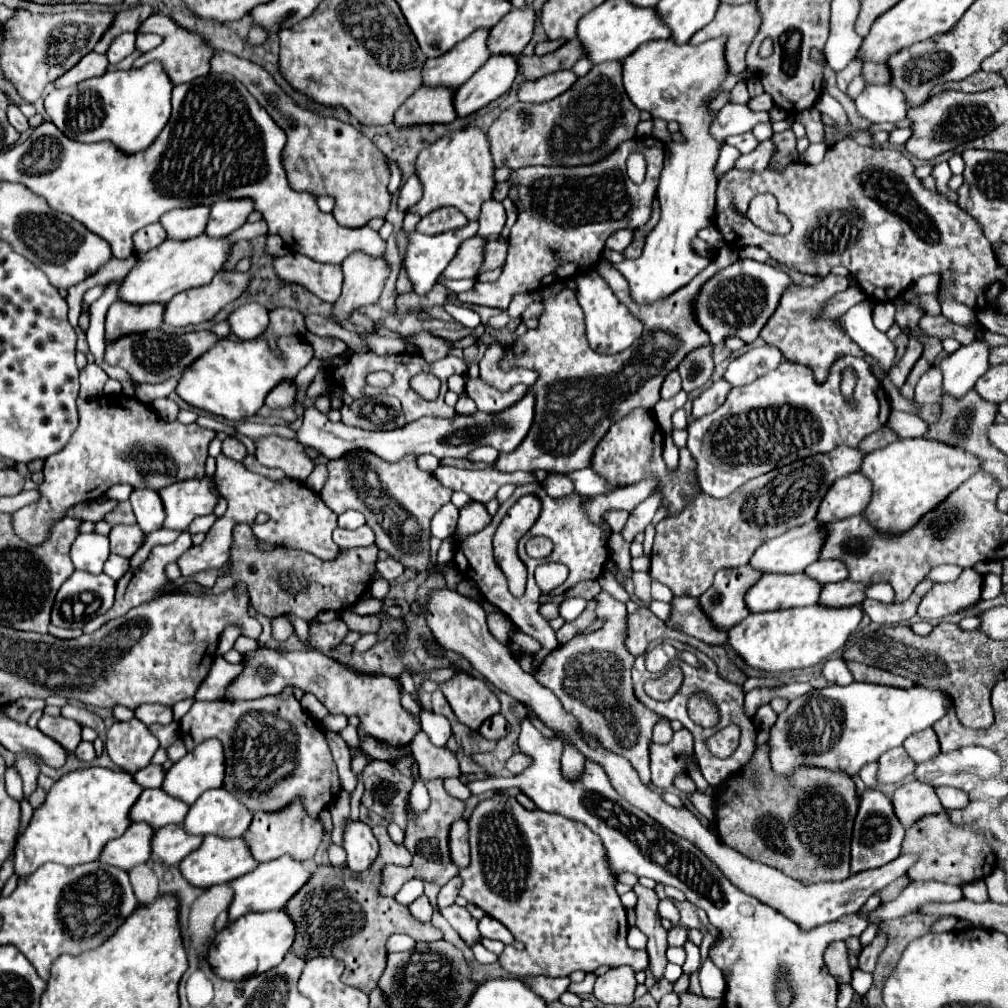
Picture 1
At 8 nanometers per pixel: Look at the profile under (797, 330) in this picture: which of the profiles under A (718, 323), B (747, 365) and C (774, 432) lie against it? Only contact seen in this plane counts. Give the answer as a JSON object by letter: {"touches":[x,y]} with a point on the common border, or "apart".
{"A":{"touches":[776,307]},"B":{"touches":[778,349]},"C":{"touches":[829,369]}}

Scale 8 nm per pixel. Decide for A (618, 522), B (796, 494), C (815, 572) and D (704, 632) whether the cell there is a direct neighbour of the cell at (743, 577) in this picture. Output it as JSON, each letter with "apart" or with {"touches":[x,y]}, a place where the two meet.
{"A":"apart","B":{"touches":[717,571]},"C":"apart","D":{"touches":[709,617]}}

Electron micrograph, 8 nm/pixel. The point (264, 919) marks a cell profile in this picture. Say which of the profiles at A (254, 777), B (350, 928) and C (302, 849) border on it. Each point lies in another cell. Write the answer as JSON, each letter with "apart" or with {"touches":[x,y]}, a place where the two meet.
{"A":"apart","B":{"touches":[295,926]},"C":"apart"}

